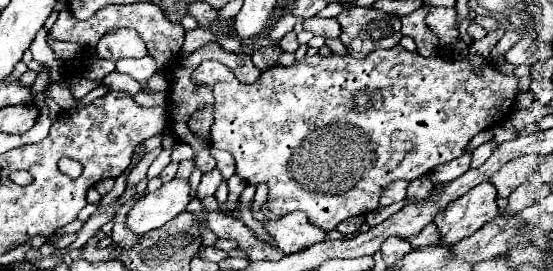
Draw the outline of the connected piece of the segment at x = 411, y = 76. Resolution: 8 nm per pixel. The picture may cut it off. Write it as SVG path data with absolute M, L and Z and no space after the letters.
M400 45L392 47L392 49L376 49L370 55L366 55L364 59L354 59L350 55L338 55L338 53L330 53L328 57L320 57L318 53L312 57L304 57L302 61L294 63L292 67L272 67L268 71L264 71L256 83L252 85L244 85L240 83L234 73L218 63L218 61L202 61L194 71L192 71L192 81L196 85L206 85L212 89L214 93L214 123L212 123L212 145L216 149L224 149L228 153L232 153L234 161L236 161L236 175L240 175L242 179L246 179L252 185L258 183L268 183L268 207L274 215L284 215L290 211L304 211L308 215L308 219L318 225L322 231L332 231L340 221L354 217L354 215L362 215L368 211L374 211L378 207L378 199L382 195L382 191L396 179L416 179L422 177L426 173L430 173L434 167L448 163L456 157L460 157L468 145L468 141L480 133L486 131L494 125L504 123L512 113L514 113L514 99L518 95L518 77L506 77L502 75L494 65L484 63L480 67L480 71L476 73L476 69L472 67L472 63L468 59L446 59L442 55L434 55L434 57L422 57L420 53L410 53L406 49L402 49Z

